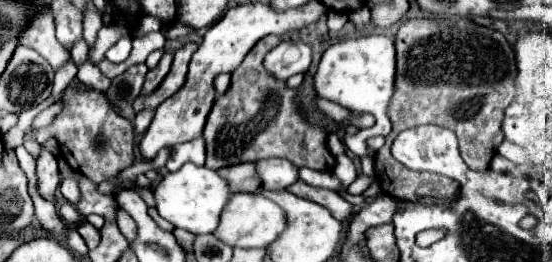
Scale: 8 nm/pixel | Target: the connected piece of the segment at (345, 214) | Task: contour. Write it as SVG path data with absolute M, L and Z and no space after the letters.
M301 181L301 183L295 183L295 187L289 187L289 191L303 197L303 199L309 199L313 203L319 203L319 205L327 207L335 215L335 219L339 219L339 221L349 221L355 213L351 203L347 203L339 193L329 191L329 189L311 187L311 185Z

